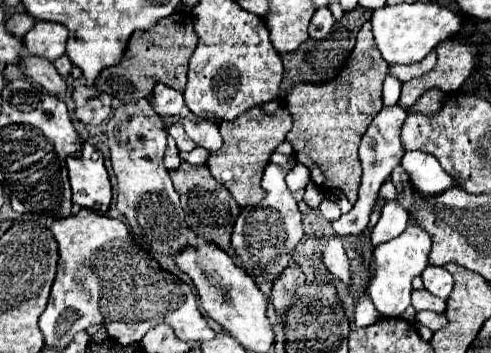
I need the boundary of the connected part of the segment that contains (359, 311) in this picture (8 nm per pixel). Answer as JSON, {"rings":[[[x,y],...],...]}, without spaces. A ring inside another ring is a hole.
{"rings":[[[366,290],[360,294],[358,302],[356,302],[356,312],[354,312],[354,326],[356,328],[364,328],[370,326],[374,322],[380,320],[378,310],[374,310],[374,304],[370,302],[370,296],[366,294]]]}

